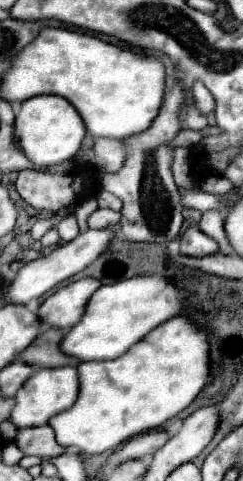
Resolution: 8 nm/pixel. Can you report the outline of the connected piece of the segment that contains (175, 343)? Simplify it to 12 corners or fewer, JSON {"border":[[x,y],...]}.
{"border":[[185,316],[127,354],[83,362],[61,446],[115,450],[213,382]]}

